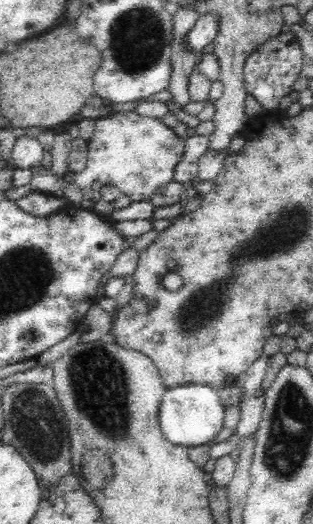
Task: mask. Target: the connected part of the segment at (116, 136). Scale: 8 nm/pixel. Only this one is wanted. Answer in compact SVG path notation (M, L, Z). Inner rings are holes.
M125 107L110 117L96 119L93 136L88 141L85 169L75 173L74 182L86 190L95 180L119 188L132 201L150 200L164 184L173 180L174 169L184 156L184 141L177 137L161 119L143 117Z

